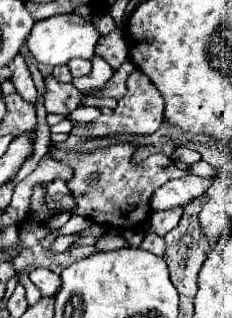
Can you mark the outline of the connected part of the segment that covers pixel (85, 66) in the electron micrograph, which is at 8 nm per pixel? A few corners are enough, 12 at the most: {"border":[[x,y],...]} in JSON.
{"border":[[72,59],[68,63],[74,77],[88,75],[92,65],[88,59]]}

